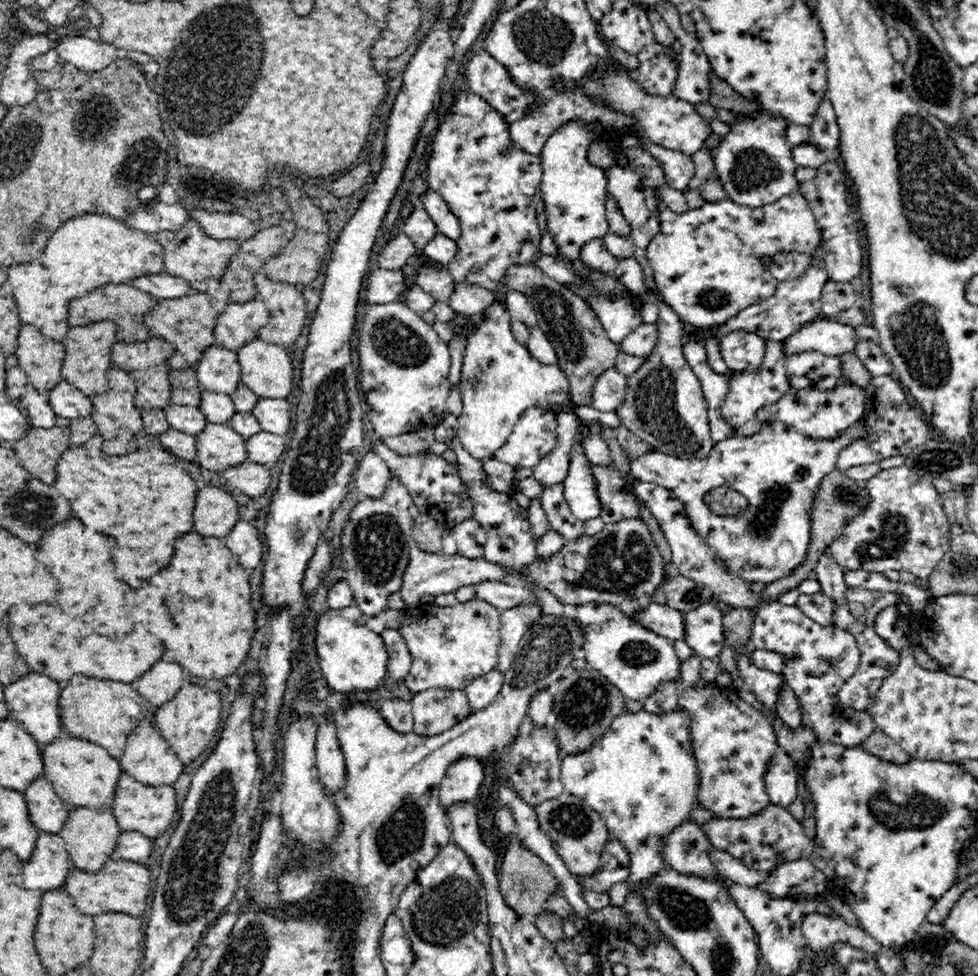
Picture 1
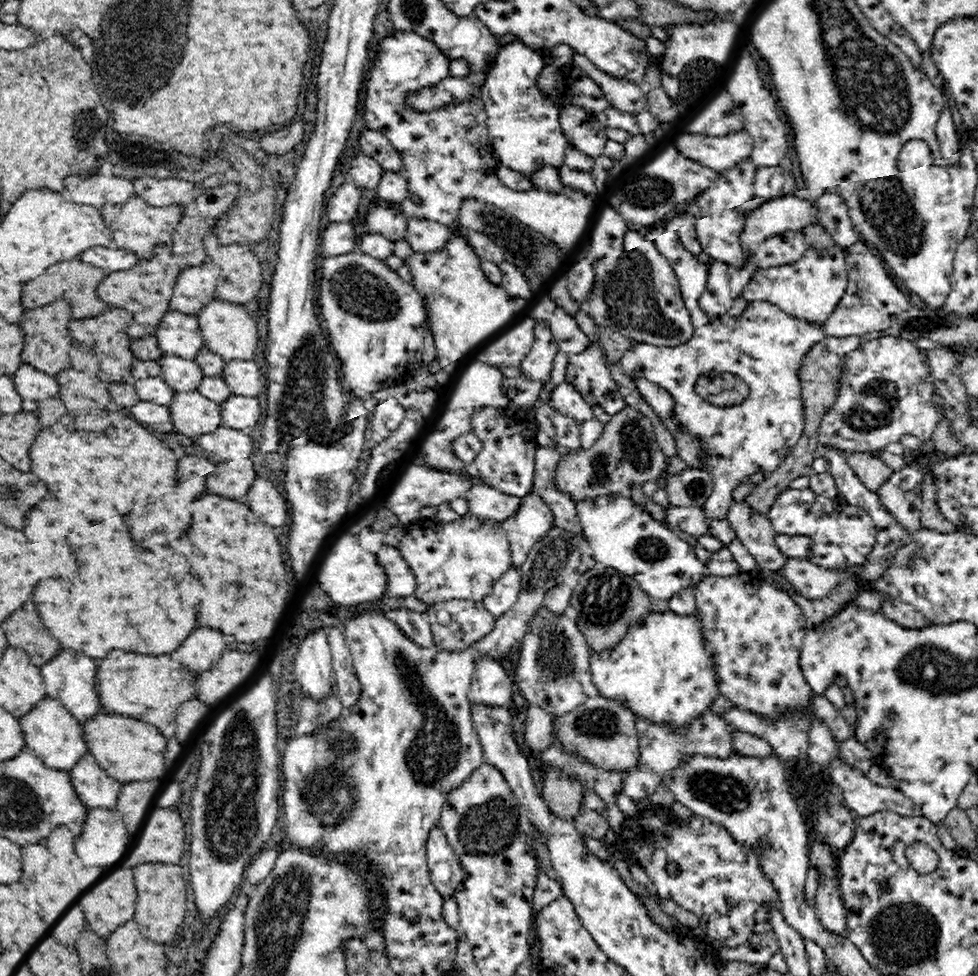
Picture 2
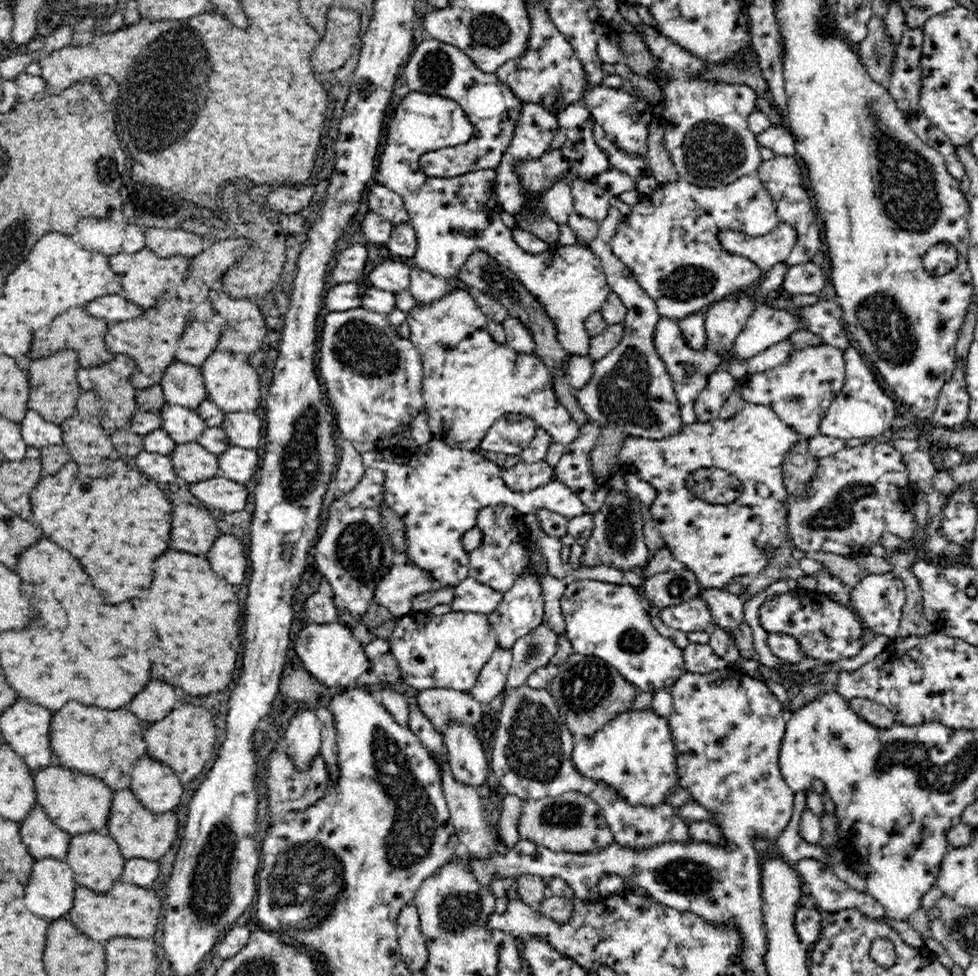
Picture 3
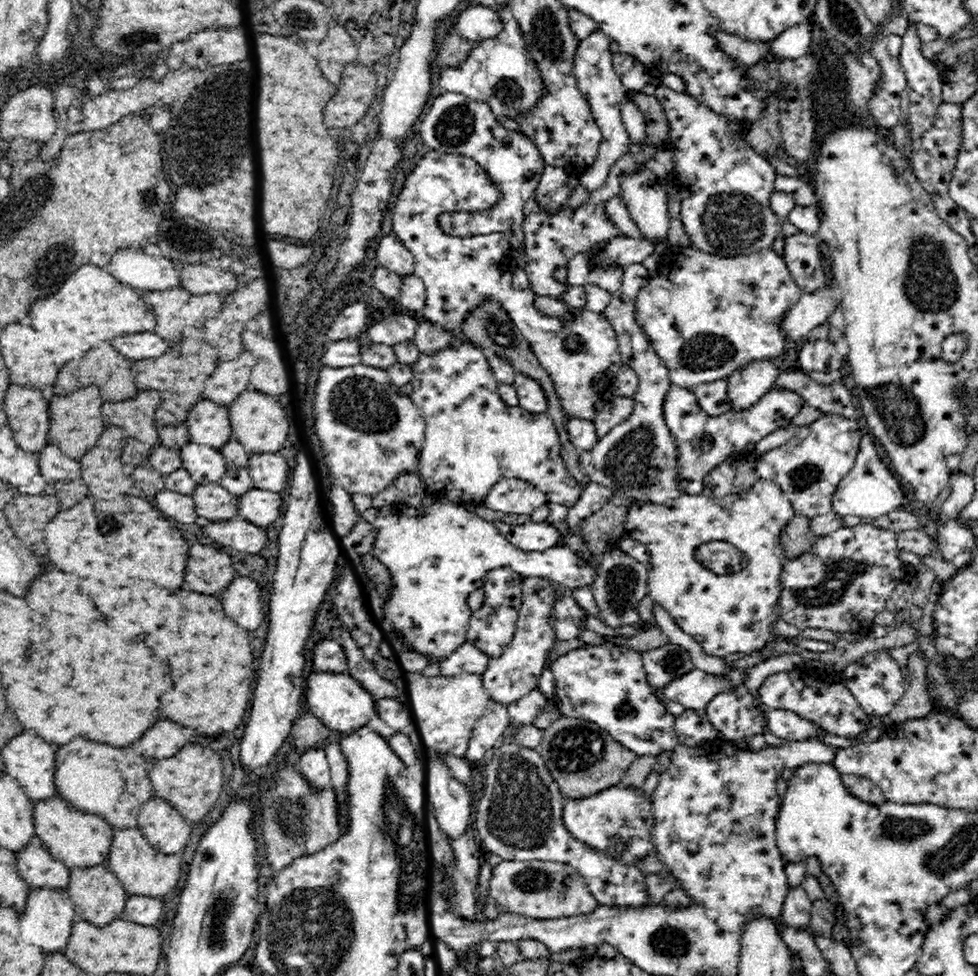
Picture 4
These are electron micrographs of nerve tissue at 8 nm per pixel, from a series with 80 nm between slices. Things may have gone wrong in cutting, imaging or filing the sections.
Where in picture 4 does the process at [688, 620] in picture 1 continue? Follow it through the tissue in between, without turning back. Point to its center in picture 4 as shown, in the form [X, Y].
[732, 614]

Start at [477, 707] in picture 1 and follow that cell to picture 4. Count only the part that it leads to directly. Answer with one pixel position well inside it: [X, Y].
[492, 725]

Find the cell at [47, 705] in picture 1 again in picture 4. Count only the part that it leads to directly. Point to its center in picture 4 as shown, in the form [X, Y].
[27, 758]

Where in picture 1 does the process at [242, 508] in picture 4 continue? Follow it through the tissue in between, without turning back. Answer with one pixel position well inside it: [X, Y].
[264, 448]

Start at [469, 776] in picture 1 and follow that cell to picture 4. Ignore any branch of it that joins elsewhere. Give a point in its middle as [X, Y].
[452, 802]

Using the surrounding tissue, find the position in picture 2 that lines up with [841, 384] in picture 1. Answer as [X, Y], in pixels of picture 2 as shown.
[821, 257]

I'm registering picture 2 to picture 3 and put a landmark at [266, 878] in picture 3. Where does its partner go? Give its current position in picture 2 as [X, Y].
[287, 796]

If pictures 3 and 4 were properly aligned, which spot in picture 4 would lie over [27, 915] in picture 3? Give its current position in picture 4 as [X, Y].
[27, 950]

